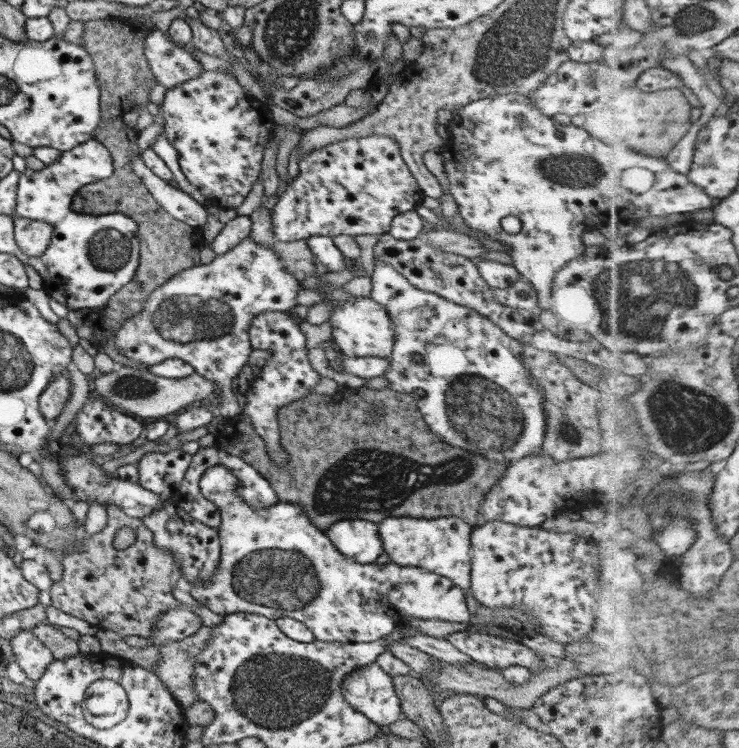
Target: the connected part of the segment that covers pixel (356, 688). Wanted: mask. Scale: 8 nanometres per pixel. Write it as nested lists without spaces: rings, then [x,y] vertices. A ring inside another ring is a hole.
[[[377,663],[358,667],[349,676],[345,676],[342,694],[358,712],[365,714],[366,718],[377,725],[389,726],[402,718],[403,710],[392,677],[386,674]]]

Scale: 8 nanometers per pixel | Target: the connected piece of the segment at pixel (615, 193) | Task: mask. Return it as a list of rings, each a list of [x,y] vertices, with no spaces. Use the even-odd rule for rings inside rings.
[[[495,94],[494,96],[487,96],[486,98],[469,102],[465,107],[454,109],[451,113],[453,114],[452,119],[446,125],[447,130],[449,130],[449,138],[439,150],[443,158],[446,177],[448,177],[448,183],[450,183],[449,191],[458,205],[459,215],[465,220],[468,227],[478,232],[483,232],[485,236],[489,236],[491,239],[498,240],[498,242],[502,242],[502,244],[508,246],[509,250],[507,253],[512,257],[512,265],[516,267],[522,279],[530,283],[537,292],[540,311],[551,308],[550,292],[552,290],[552,279],[554,275],[561,268],[564,268],[565,264],[568,264],[570,260],[582,256],[585,252],[585,246],[582,243],[581,236],[584,232],[590,230],[588,226],[592,226],[593,230],[596,230],[596,226],[600,226],[598,232],[601,233],[604,230],[602,226],[610,226],[610,222],[616,224],[616,226],[618,224],[622,224],[622,226],[628,224],[631,227],[639,221],[638,218],[692,213],[696,212],[696,210],[704,210],[704,208],[714,206],[713,197],[707,194],[701,186],[694,183],[688,174],[674,170],[666,157],[644,156],[644,154],[640,154],[640,152],[636,152],[632,148],[626,148],[626,146],[606,146],[606,144],[600,142],[598,135],[594,134],[587,127],[562,125],[552,117],[543,115],[540,109],[532,104],[531,98],[522,94]],[[504,216],[517,216],[522,224],[521,231],[514,235],[506,233],[500,225],[500,220]]]

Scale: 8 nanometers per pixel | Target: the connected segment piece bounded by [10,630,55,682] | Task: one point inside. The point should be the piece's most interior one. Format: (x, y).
(33, 656)

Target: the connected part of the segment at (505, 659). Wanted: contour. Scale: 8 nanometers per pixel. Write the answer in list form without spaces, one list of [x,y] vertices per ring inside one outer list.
[[[470,631],[452,633],[447,639],[460,652],[467,654],[472,662],[490,669],[543,667],[541,657],[518,639],[503,639],[487,632]]]

